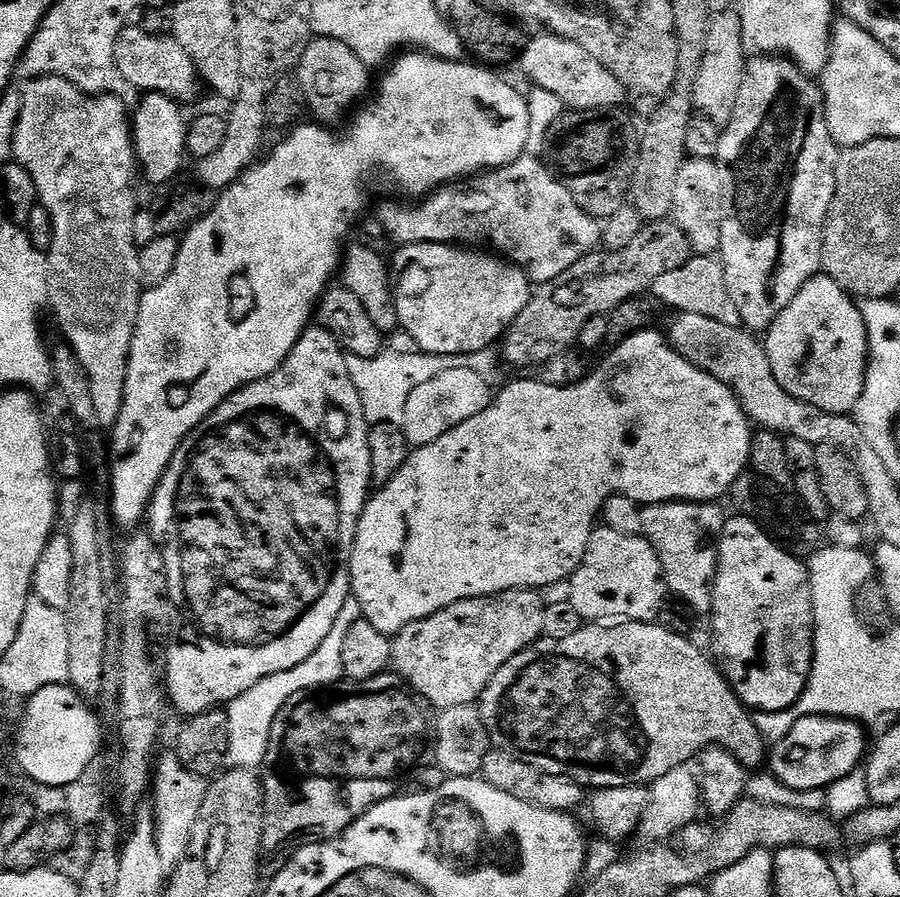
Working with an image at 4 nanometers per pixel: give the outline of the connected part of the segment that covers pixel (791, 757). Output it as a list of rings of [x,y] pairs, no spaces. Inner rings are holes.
[[[803,716],[790,726],[781,740],[775,741],[770,748],[770,772],[779,783],[785,783],[792,790],[812,791],[829,789],[834,782],[846,778],[865,763],[870,740],[864,737],[865,727],[854,720],[841,720],[838,716]]]

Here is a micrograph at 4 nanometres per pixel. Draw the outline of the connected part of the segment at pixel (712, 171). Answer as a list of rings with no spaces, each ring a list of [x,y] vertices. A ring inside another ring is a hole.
[[[708,158],[685,159],[682,170],[678,170],[678,183],[674,185],[674,206],[671,219],[687,234],[693,253],[716,254],[722,242],[722,214],[724,213],[724,179],[719,163]]]

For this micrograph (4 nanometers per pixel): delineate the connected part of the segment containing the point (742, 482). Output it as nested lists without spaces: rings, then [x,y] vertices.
[[[760,430],[752,437],[752,457],[748,459],[748,467],[744,473],[736,479],[736,484],[730,493],[731,499],[736,499],[736,504],[741,508],[747,519],[755,520],[773,540],[787,547],[793,554],[811,554],[821,547],[822,528],[818,521],[810,514],[810,510],[802,502],[798,494],[796,478],[788,459],[784,453],[784,440],[775,432]]]

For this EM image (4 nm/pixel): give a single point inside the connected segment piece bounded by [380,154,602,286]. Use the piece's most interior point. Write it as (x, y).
(522, 211)

